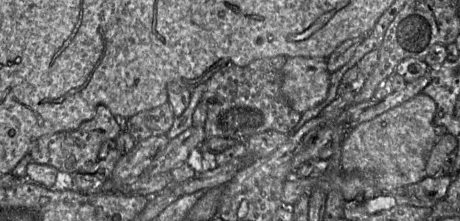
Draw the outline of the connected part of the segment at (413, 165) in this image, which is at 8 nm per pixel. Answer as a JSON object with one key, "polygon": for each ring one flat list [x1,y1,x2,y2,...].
{"polygon":[[421,92,370,121,349,127,340,150,341,171,347,174,358,174,371,181,381,194,403,192,405,188,420,182,427,176,427,157,440,135,440,131,434,124,436,108,436,102]]}

